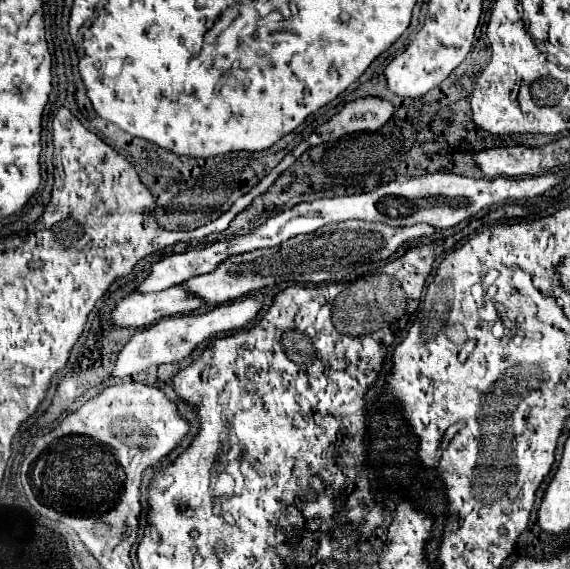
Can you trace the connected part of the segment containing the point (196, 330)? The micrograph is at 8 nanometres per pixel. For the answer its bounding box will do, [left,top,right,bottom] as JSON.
[112,298,260,378]

